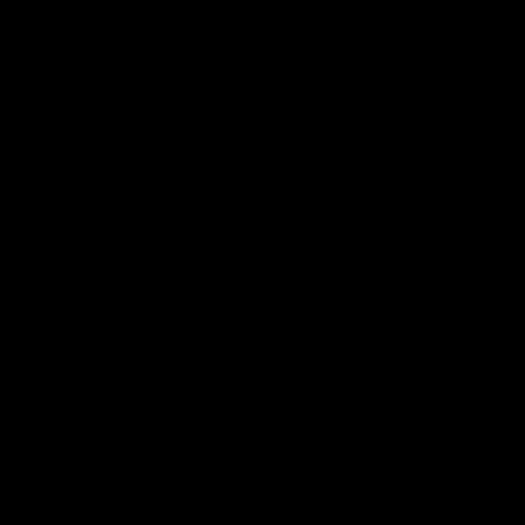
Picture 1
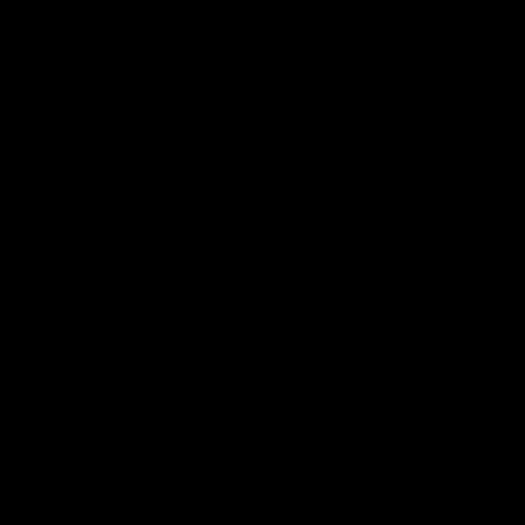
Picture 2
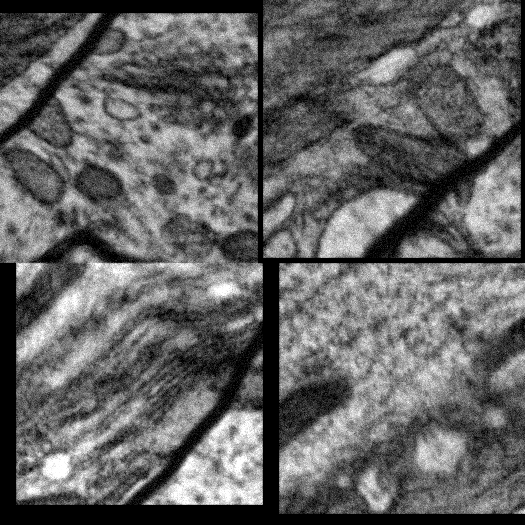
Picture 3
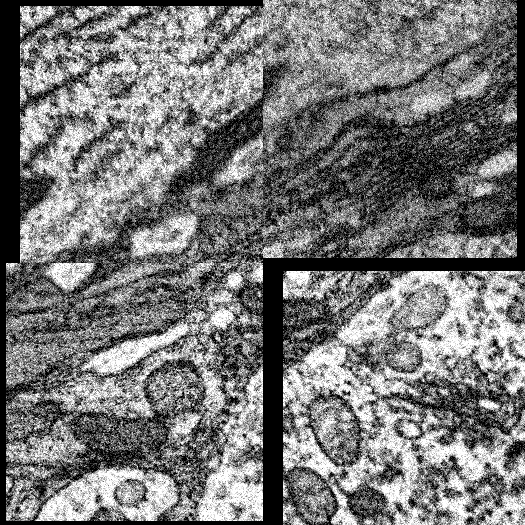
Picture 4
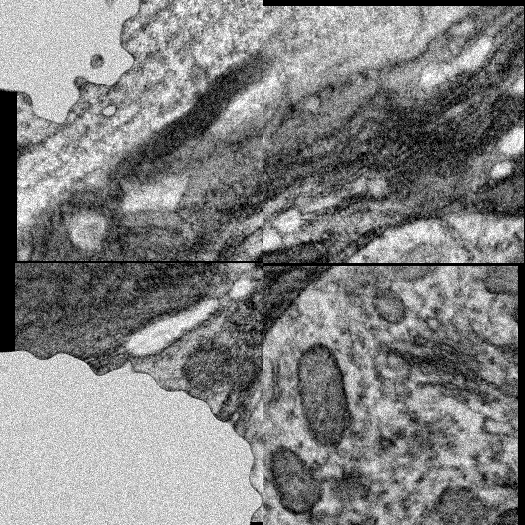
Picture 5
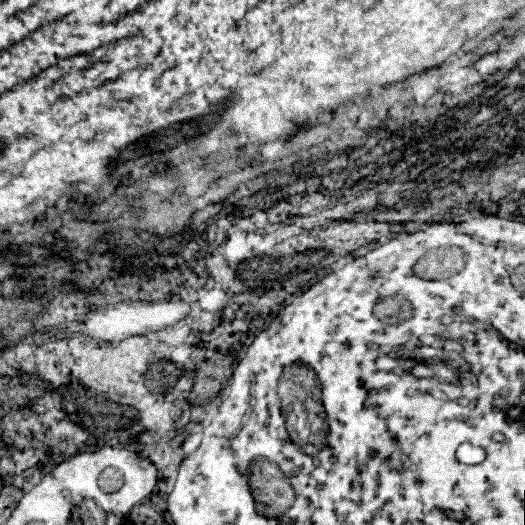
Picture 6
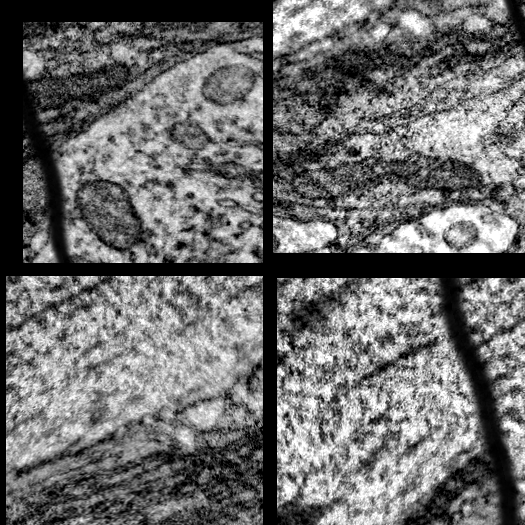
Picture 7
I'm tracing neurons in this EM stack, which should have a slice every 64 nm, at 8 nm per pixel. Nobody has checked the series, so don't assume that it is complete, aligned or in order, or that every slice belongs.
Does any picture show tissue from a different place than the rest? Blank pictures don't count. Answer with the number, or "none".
none

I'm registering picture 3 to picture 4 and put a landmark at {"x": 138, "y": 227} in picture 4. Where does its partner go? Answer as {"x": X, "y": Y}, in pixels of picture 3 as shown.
{"x": 418, "y": 443}

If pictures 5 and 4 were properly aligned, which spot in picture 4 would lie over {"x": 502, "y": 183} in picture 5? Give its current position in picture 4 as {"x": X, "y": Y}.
{"x": 483, "y": 200}

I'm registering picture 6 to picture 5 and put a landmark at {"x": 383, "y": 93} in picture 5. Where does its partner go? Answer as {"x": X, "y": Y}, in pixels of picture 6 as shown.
{"x": 404, "y": 99}

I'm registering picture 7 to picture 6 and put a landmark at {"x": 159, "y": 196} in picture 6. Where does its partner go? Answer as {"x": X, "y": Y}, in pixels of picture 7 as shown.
{"x": 488, "y": 524}

